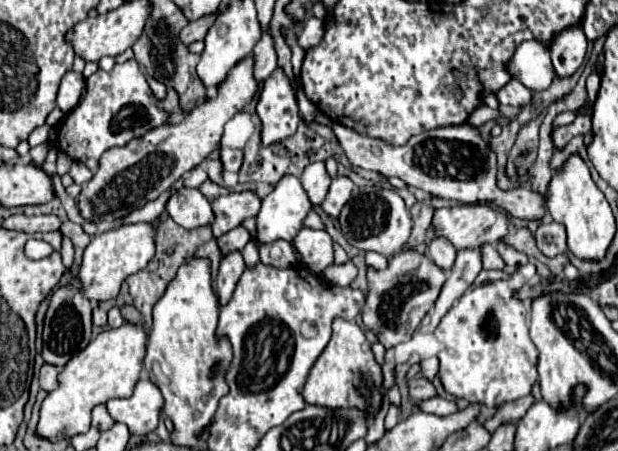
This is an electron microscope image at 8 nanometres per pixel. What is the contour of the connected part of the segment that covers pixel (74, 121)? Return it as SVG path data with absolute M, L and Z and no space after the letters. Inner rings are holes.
M135 60L115 64L113 70L97 70L85 82L85 94L81 102L67 114L59 126L59 148L77 162L87 164L91 172L97 170L99 158L113 146L125 146L131 138L141 136L157 126L163 126L171 114L181 114L179 96L175 90L167 90L165 100L157 100Z

